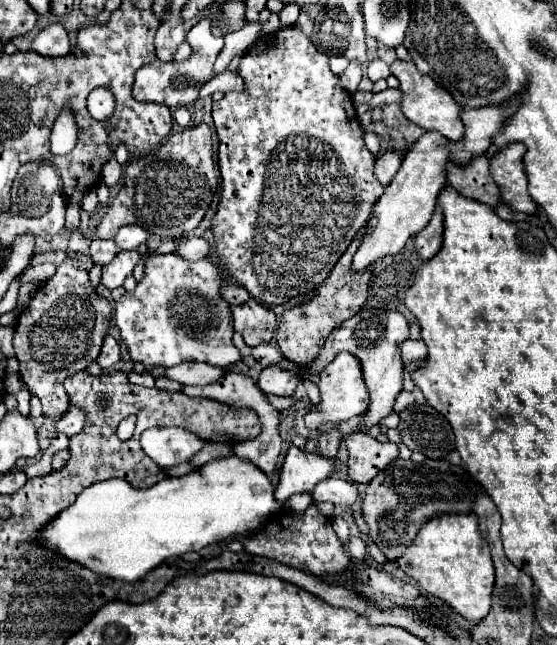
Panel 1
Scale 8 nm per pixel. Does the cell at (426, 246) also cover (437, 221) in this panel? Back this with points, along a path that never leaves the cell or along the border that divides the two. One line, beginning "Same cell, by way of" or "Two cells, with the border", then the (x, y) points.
Same cell, by way of (430, 249)

